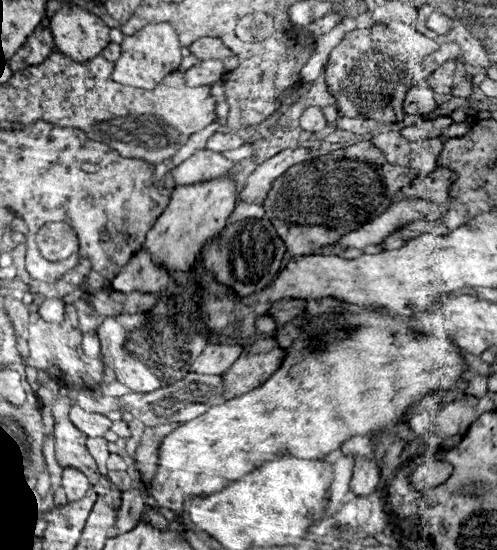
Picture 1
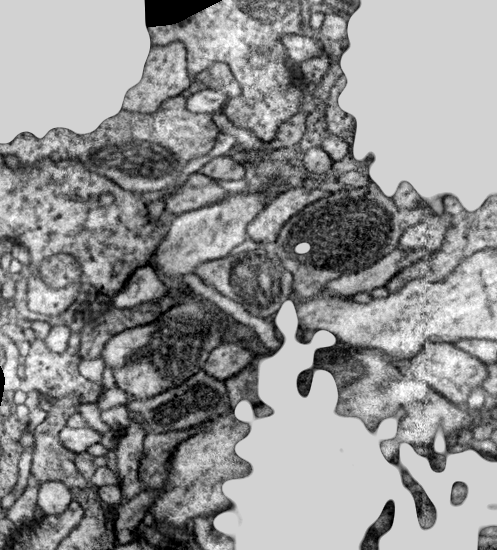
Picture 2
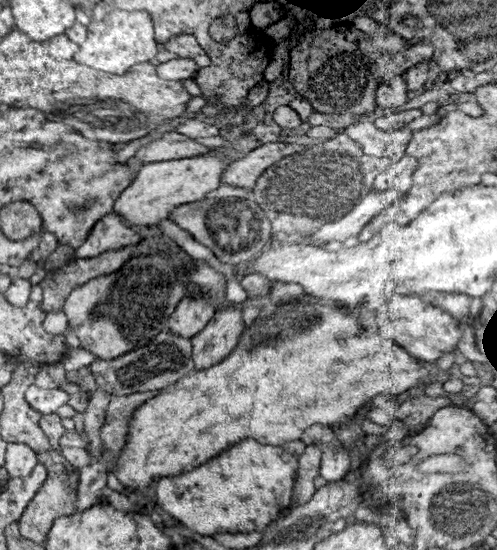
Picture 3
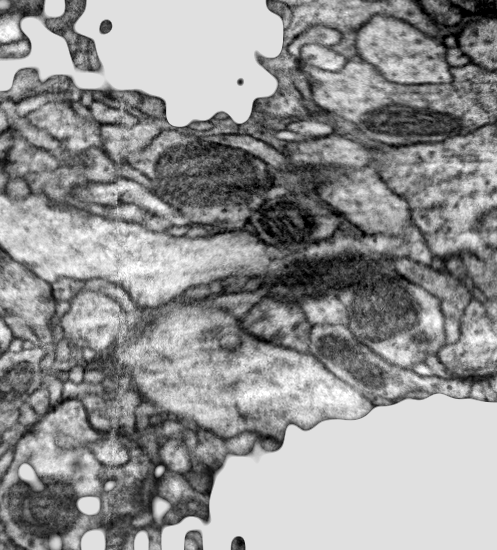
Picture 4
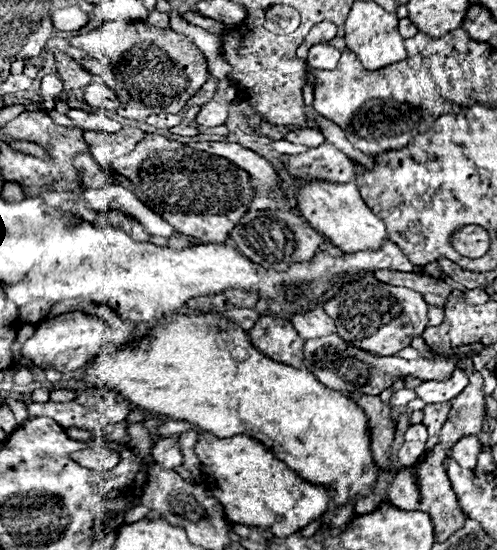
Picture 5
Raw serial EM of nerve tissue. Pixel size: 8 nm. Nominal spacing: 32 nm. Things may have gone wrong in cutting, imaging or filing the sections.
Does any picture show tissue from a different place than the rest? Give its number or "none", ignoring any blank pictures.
none

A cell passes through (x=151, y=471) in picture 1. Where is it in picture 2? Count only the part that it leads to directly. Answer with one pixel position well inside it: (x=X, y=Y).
(x=156, y=466)

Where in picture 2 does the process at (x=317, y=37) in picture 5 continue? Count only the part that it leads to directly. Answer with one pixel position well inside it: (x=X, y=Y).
(x=219, y=77)

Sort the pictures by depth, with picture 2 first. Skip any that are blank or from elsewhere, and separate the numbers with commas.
2, 3, 1, 5, 4

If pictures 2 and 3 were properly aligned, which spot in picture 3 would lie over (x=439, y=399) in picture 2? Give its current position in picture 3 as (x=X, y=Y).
(x=408, y=355)

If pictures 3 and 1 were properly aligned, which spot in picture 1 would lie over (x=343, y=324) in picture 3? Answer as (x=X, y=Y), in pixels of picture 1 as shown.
(x=396, y=325)

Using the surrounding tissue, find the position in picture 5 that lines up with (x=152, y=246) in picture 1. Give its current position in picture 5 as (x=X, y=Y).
(x=377, y=233)

